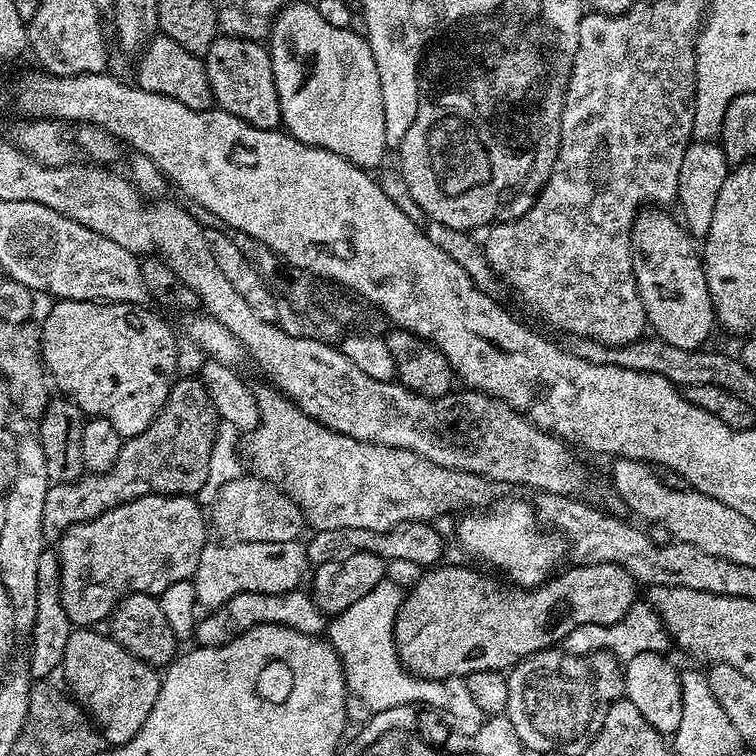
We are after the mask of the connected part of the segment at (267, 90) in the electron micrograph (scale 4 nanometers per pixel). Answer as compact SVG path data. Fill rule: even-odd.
M217 35L208 55L203 57L204 69L208 71L213 101L225 112L242 118L255 128L279 129L280 103L274 86L272 55L263 43L244 40L242 37Z

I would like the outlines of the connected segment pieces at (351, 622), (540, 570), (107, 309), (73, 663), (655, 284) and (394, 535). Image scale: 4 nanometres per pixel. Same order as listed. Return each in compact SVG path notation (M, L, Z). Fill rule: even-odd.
M386 578L378 582L370 594L358 598L354 606L346 606L346 610L335 613L327 621L326 639L342 662L349 693L362 698L374 714L407 704L432 706L438 700L437 681L413 676L398 658L394 626L396 611L402 606L405 595L403 587L400 589L392 578Z
M508 500L505 504L498 505L496 512L484 511L472 510L461 515L464 517L456 528L461 546L474 559L497 568L492 570L507 578L515 587L536 588L551 580L561 567L559 564L563 562L564 556L566 560L566 545L562 536L550 530L542 530L533 505L529 501L527 504L524 500ZM512 556L516 556L516 564L512 561Z
M56 300L53 305L53 308L44 316L44 329L40 332L40 344L38 343L39 357L51 383L53 385L56 383L64 391L61 393L81 408L85 417L101 416L106 418L106 422L110 422L110 426L114 426L114 430L118 430L118 434L125 438L142 434L142 430L146 430L146 426L150 426L156 415L160 413L160 407L166 402L172 385L178 379L178 373L176 373L176 336L172 333L171 326L162 317L155 316L150 310L151 307L139 304L105 304L99 300Z
M73 627L70 639L66 641L66 654L62 665L62 673L68 679L67 691L73 700L84 709L93 724L100 729L104 736L105 745L115 746L130 742L138 730L142 730L142 722L154 710L154 702L158 702L158 690L162 679L161 673L153 665L139 660L134 654L130 654L111 635L104 636L100 630L92 628Z
M641 211L632 227L632 265L638 294L651 331L653 328L659 339L670 346L682 346L682 350L704 348L712 324L714 328L717 323L706 286L704 261L697 245L692 245L695 243L688 229L678 223L675 215L667 216L664 212L667 211Z
M409 520L407 524L399 524L385 532L374 530L322 530L313 531L307 537L309 565L315 566L334 562L338 558L346 558L350 554L369 552L378 554L386 562L397 560L400 564L428 564L424 566L436 566L441 563L440 555L444 552L444 544L440 541L438 533L432 529L431 523L422 520Z

